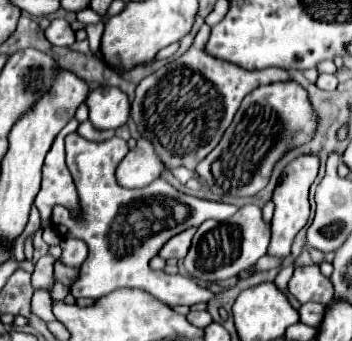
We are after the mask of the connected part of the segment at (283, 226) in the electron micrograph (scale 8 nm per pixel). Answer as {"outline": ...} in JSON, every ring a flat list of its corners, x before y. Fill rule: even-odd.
{"outline":[[303,153,285,167,285,171,281,175,281,181,275,187,273,197,271,197,271,201,275,203,275,213,273,213,273,221,271,221,271,245,269,245,269,251,267,251,271,257,285,259,289,255,293,237,307,223,307,219,309,219,309,199,307,199,307,195,309,195,311,183,317,177,319,165,321,163,319,163,317,153]]}

